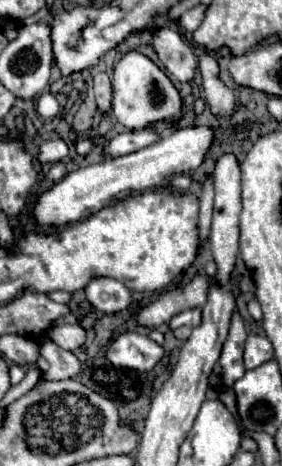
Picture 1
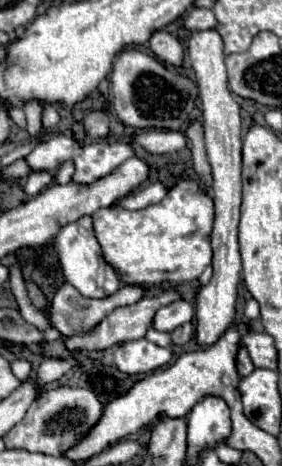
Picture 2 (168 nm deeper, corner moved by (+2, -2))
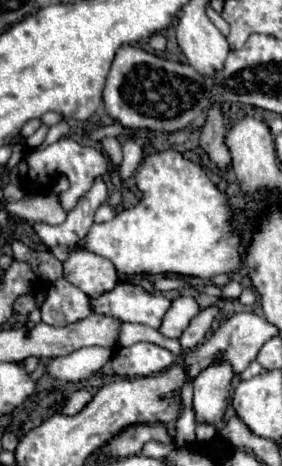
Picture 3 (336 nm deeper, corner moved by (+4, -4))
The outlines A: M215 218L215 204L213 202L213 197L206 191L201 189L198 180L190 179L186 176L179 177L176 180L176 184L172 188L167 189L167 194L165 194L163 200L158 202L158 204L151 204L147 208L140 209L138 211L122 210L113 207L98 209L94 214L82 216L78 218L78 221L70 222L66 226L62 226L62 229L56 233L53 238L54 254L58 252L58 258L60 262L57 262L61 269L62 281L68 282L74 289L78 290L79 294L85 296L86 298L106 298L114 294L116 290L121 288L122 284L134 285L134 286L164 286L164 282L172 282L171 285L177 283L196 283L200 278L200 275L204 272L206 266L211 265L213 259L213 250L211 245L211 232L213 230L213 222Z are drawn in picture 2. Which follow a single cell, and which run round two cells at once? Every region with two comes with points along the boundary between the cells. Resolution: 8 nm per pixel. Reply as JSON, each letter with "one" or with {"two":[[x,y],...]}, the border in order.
{"A":{"two":[[91,215],[94,235],[102,250],[102,256],[122,283]]}}

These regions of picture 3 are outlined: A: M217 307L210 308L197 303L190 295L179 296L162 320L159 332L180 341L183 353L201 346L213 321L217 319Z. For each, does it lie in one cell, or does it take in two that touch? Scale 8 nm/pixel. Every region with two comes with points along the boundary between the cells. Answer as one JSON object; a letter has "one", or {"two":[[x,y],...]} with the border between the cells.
{"A":{"two":[[203,307],[189,320],[178,338]]}}

